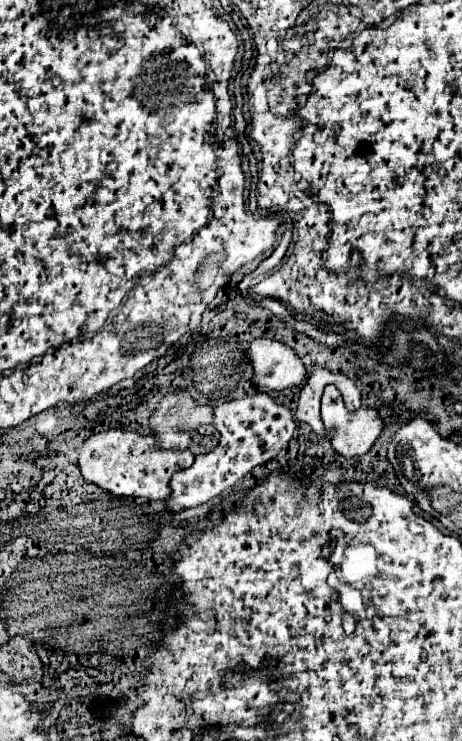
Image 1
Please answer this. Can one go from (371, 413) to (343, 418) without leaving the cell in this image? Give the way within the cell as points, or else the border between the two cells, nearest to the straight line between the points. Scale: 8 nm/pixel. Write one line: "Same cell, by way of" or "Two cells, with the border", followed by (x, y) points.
Same cell, by way of (348, 427)

